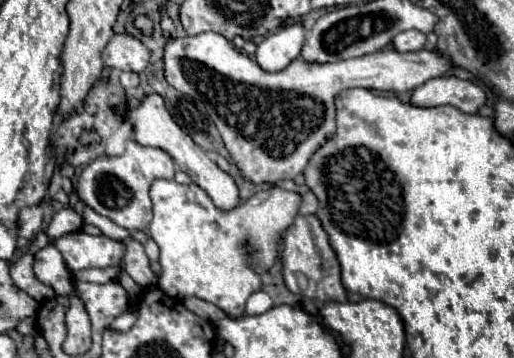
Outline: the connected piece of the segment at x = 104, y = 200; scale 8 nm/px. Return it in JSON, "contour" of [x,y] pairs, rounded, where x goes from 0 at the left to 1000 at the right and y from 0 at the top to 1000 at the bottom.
{"contour":[[[261,391],[245,397],[245,425],[237,436],[195,436],[179,447],[152,497],[148,536],[156,559],[183,592],[222,615],[245,642],[288,642],[296,615],[296,570],[288,553],[288,525],[307,497],[339,497],[342,458],[327,425],[296,408],[276,408]]]}

